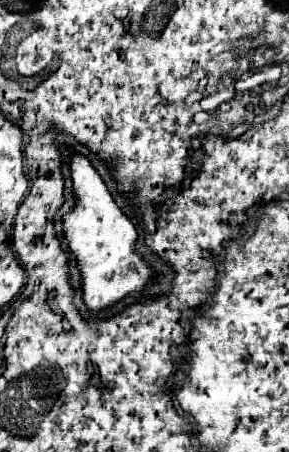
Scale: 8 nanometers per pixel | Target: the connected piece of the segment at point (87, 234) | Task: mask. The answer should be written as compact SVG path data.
M82 155L72 159L72 183L76 191L76 205L64 217L64 233L70 251L76 255L84 283L84 303L90 311L100 311L132 291L152 287L154 271L134 253L136 229L130 219L118 209L104 181Z

